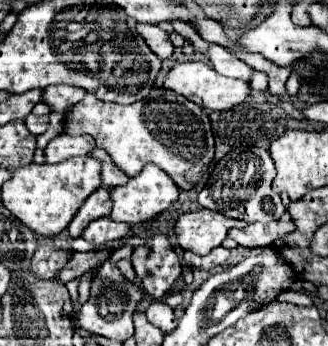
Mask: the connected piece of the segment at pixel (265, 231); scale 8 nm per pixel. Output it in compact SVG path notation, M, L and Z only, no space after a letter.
M273 222L271 224L254 223L243 229L232 228L228 232L228 237L235 240L238 245L247 248L269 247L274 243L275 233L273 233Z

